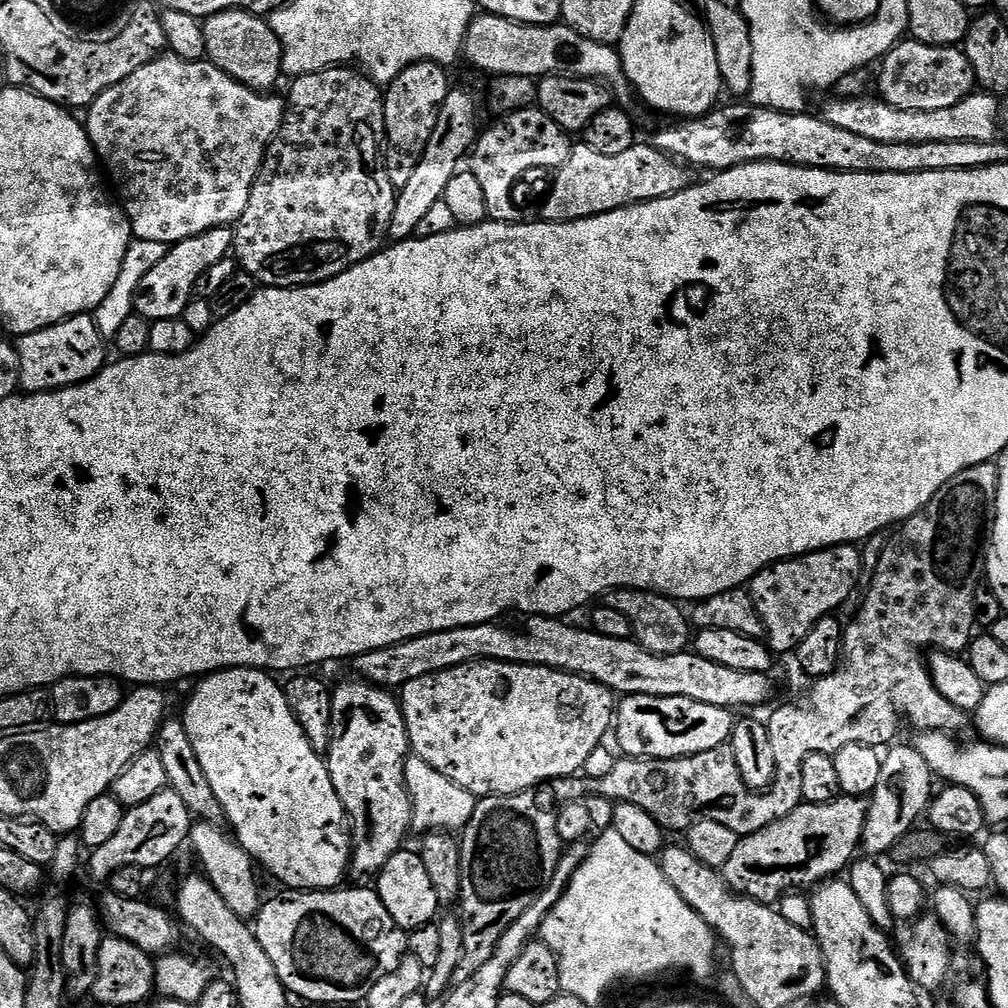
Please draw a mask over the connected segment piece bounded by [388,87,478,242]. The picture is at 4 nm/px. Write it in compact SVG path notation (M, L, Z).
M453 87L448 97L442 102L438 122L430 134L430 142L426 142L426 150L414 166L414 174L406 181L406 186L398 190L396 205L392 211L392 222L388 226L388 236L393 241L413 239L422 217L434 206L434 202L444 199L446 182L454 178L461 167L460 159L467 157L476 142L476 100L464 88Z

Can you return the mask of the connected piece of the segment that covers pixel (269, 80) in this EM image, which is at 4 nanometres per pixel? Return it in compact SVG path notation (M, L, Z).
M230 10L219 12L203 21L206 34L207 59L216 64L230 78L245 84L255 92L267 93L284 72L284 55L282 46L274 34L271 23L263 16L255 16L252 12Z

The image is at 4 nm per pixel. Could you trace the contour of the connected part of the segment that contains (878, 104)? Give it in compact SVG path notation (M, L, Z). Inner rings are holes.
M983 90L973 91L962 102L942 110L898 110L879 98L865 94L854 98L832 98L822 111L822 118L838 130L870 138L870 142L891 144L921 144L922 142L990 142L1000 133L1000 104L995 95Z

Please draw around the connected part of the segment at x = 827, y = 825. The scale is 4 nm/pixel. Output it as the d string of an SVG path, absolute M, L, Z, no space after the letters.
M841 794L830 804L797 803L792 812L786 814L786 818L775 820L754 834L740 837L738 846L734 846L734 854L730 854L730 862L726 862L722 869L722 879L736 895L747 896L750 900L759 900L762 904L772 906L793 890L807 889L807 884L819 886L829 878L839 877L857 855L855 852L860 848L867 813L868 800L859 796Z

